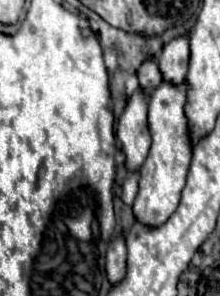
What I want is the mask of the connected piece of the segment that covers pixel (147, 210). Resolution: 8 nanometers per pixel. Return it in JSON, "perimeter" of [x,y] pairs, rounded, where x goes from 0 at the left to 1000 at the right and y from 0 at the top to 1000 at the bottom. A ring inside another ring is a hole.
{"perimeter":[[[736,277],[682,318],[673,358],[673,432],[691,459],[691,493],[664,547],[636,568],[636,642],[600,689],[609,743],[664,757],[664,770],[727,770],[755,743],[800,716],[827,662],[827,635],[845,628],[845,581],[873,534],[845,392],[836,392],[836,345],[845,345],[845,284],[773,291]]]}

